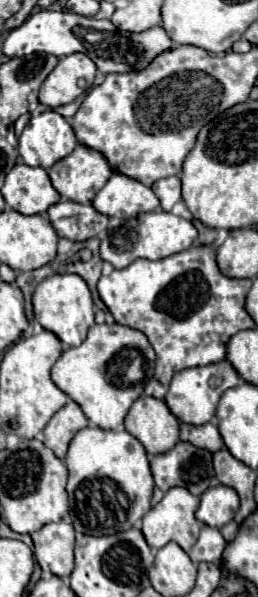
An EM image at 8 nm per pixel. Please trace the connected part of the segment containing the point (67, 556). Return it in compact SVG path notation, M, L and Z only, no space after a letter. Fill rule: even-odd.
M48 523L32 533L34 557L42 571L68 577L74 569L74 527L72 523Z

